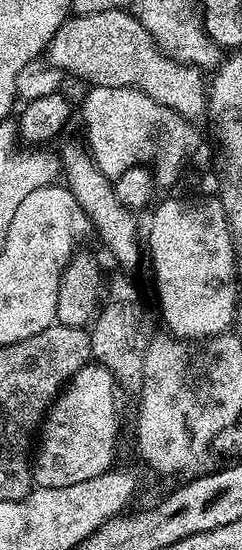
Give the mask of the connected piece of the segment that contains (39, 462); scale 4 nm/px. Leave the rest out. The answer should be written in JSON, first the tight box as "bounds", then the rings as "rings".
{"bounds":[32,361,120,487],"rings":[[[89,361],[84,364],[82,369],[78,369],[75,377],[61,390],[60,394],[56,396],[55,403],[48,408],[46,418],[42,423],[42,437],[44,433],[44,444],[39,447],[34,455],[34,462],[32,463],[32,481],[36,487],[65,487],[66,485],[78,485],[82,481],[90,481],[90,477],[98,477],[102,473],[113,470],[116,459],[116,438],[120,435],[120,419],[116,416],[116,393],[118,395],[118,384],[115,376],[107,368],[100,365],[96,361]]]}

